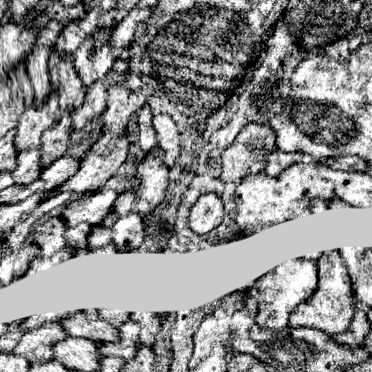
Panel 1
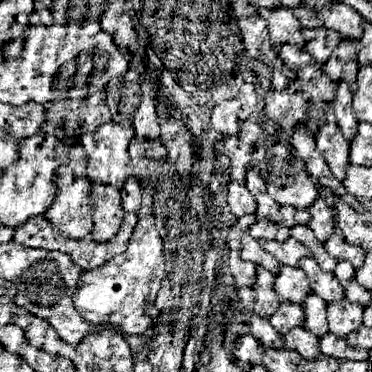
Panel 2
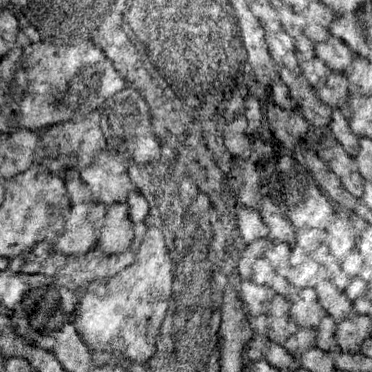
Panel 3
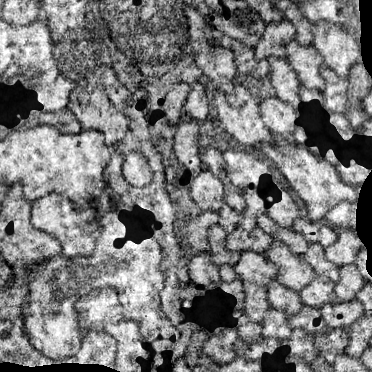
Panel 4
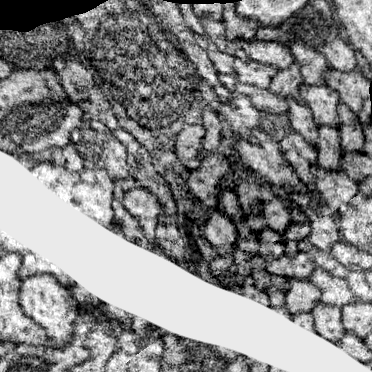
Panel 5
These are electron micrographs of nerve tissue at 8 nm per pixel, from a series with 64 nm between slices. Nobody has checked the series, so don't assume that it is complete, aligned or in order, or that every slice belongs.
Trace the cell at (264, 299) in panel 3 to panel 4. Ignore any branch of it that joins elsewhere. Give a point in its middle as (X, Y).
(200, 268)

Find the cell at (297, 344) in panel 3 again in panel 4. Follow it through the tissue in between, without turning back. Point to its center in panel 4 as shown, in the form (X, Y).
(255, 298)

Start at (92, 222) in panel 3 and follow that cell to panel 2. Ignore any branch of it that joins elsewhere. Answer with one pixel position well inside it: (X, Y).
(73, 213)

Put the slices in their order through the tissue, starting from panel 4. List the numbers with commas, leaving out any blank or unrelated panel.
4, 1, 5, 2, 3

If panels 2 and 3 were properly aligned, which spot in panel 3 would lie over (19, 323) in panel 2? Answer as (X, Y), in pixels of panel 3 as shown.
(24, 354)

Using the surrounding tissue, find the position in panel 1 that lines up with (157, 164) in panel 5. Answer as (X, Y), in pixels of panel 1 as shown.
(193, 165)

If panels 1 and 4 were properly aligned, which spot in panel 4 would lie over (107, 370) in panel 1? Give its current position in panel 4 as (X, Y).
(240, 281)

